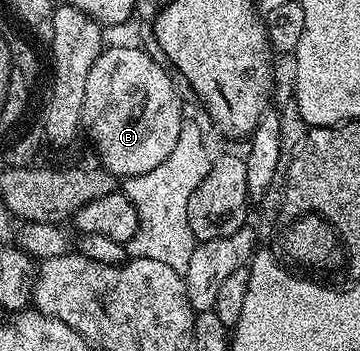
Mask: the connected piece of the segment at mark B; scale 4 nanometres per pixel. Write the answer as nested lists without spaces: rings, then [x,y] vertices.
[[[141,47],[102,49],[83,91],[84,132],[89,132],[97,144],[100,164],[118,179],[143,175],[159,167],[171,155],[181,130],[181,97],[169,78],[170,70],[144,51]]]

